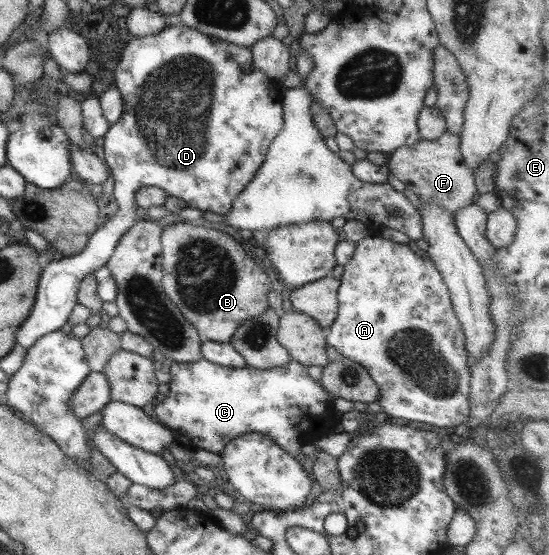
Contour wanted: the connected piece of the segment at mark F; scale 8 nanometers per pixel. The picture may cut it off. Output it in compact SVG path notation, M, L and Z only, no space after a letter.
M446 131L433 142L421 139L415 145L396 149L389 155L387 164L390 173L416 193L421 201L439 204L454 215L458 209L472 204L477 195L474 173L464 160L460 145L460 136Z

